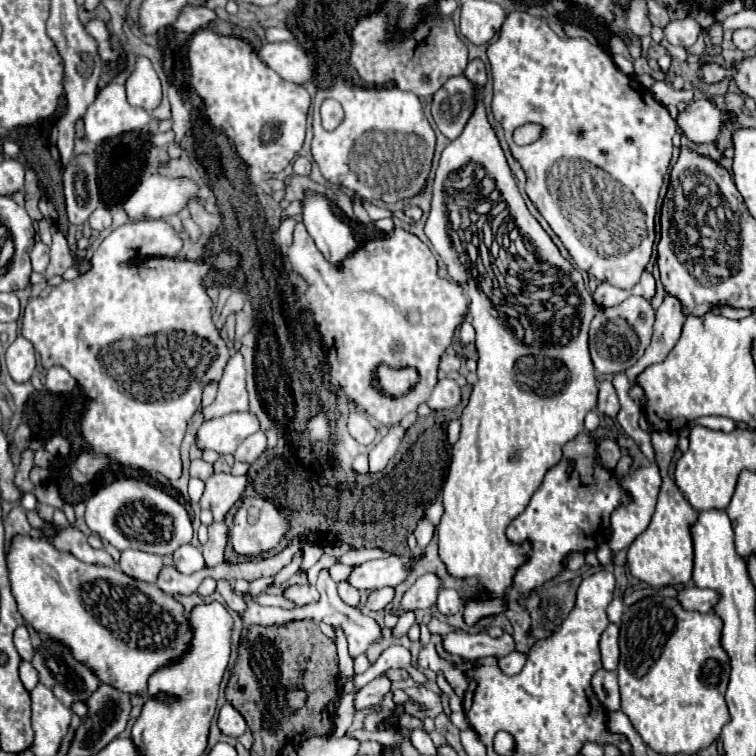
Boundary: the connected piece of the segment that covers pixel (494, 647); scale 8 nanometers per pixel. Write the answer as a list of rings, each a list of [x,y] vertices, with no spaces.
[[[450,632],[442,640],[444,650],[448,654],[458,654],[466,660],[478,660],[486,656],[506,656],[514,652],[514,640],[510,634],[502,634],[500,638],[490,638],[488,634],[462,634]]]

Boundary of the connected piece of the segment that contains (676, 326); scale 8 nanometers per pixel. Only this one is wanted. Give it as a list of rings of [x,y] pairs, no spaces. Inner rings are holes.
[[[666,296],[662,306],[656,310],[656,322],[654,322],[654,334],[652,334],[652,342],[648,346],[648,350],[644,352],[644,356],[626,370],[626,376],[630,380],[630,390],[628,396],[640,406],[644,408],[644,390],[642,386],[636,382],[636,378],[652,364],[662,362],[668,352],[674,348],[674,344],[680,338],[680,330],[684,324],[686,316],[682,312],[682,302],[676,296]]]

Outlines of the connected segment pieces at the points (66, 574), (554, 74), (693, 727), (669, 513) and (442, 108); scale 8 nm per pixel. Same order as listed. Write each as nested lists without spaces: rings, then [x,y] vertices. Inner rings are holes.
[[[22,534],[12,536],[6,564],[12,594],[22,618],[44,638],[64,644],[72,652],[74,660],[84,664],[102,684],[110,684],[130,696],[146,698],[148,678],[156,670],[180,660],[190,648],[192,626],[184,606],[170,594],[164,594],[156,584],[130,578],[120,568],[80,562],[70,552],[56,550],[46,538],[36,540]]]
[[[512,10],[510,18],[506,18],[500,34],[496,40],[490,42],[488,46],[488,58],[492,66],[492,76],[494,76],[494,98],[492,98],[492,114],[494,118],[502,124],[506,142],[510,146],[512,156],[520,162],[524,174],[526,174],[526,194],[532,200],[532,204],[538,208],[538,212],[544,216],[544,220],[550,224],[550,228],[558,234],[562,244],[568,248],[572,254],[574,262],[578,268],[586,270],[590,276],[594,276],[600,282],[608,282],[612,286],[630,290],[638,280],[640,274],[644,272],[650,256],[652,256],[652,246],[654,246],[654,216],[656,216],[656,202],[658,202],[658,192],[664,184],[664,174],[668,170],[668,164],[672,160],[672,138],[676,134],[676,122],[670,118],[668,110],[654,100],[650,90],[646,90],[642,84],[634,82],[630,76],[622,74],[612,58],[596,44],[588,42],[586,38],[558,38],[546,22],[542,22],[536,16],[530,16],[528,12],[522,10]],[[528,122],[540,124],[544,128],[544,134],[538,142],[528,144],[528,146],[516,146],[512,140],[512,132],[518,126],[524,126]],[[576,132],[582,132],[582,138],[576,136]]]
[[[660,594],[646,596],[624,606],[620,622],[620,664],[618,682],[622,694],[622,712],[630,718],[646,746],[658,754],[694,754],[708,748],[722,726],[730,720],[724,700],[730,678],[730,658],[722,648],[722,618],[684,610],[678,598]]]
[[[662,472],[662,486],[658,494],[656,512],[650,526],[630,544],[628,552],[628,570],[634,578],[650,586],[686,586],[692,578],[692,534],[690,524],[698,518],[696,510],[688,504],[684,494],[678,490],[668,472]]]
[[[464,74],[448,78],[434,94],[432,118],[448,140],[454,140],[462,134],[472,116],[472,104],[476,106],[476,88]]]

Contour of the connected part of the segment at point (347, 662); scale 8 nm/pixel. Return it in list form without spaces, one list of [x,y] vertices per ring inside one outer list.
[[[334,626],[334,634],[336,634],[336,648],[339,660],[340,675],[344,677],[355,677],[353,659],[348,652],[348,644],[344,630],[340,626]]]

